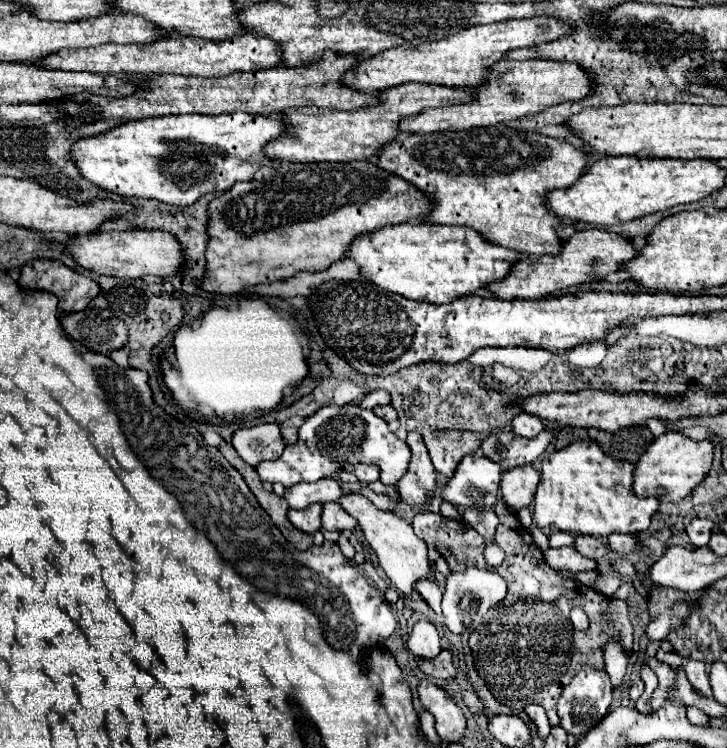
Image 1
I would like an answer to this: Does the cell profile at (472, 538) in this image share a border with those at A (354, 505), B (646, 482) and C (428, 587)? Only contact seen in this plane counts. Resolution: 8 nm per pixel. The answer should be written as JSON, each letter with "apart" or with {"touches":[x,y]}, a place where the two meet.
{"A":{"touches":[418,535]},"B":"apart","C":"apart"}

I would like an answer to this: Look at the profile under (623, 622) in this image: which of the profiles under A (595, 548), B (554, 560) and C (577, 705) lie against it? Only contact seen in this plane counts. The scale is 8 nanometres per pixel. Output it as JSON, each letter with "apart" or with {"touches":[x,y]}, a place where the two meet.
{"A":"apart","B":{"touches":[547,564]},"C":{"touches":[568,683]}}

